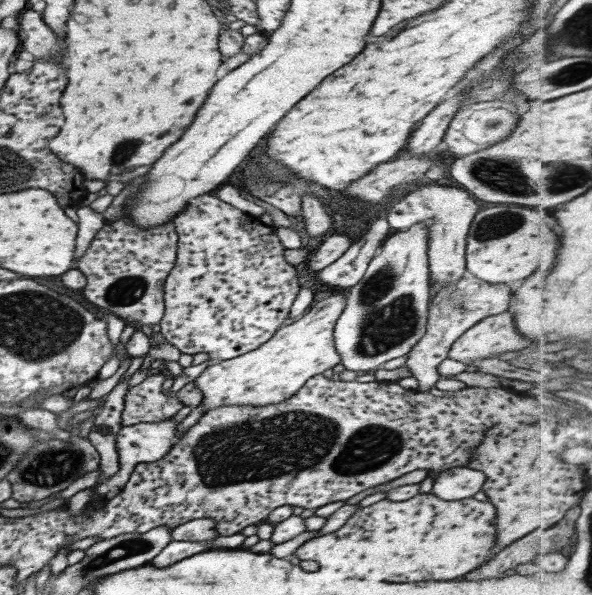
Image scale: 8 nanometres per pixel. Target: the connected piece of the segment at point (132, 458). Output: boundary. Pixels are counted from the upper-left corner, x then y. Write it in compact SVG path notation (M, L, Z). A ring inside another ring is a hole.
M170 418L162 419L158 423L138 423L134 425L120 426L120 430L114 435L114 449L118 453L119 470L116 475L100 481L100 485L96 485L96 493L101 499L106 500L114 497L122 486L126 483L128 476L132 473L132 467L136 463L150 463L156 461L168 453L168 450L174 446L173 437L178 437L176 426L180 423Z

